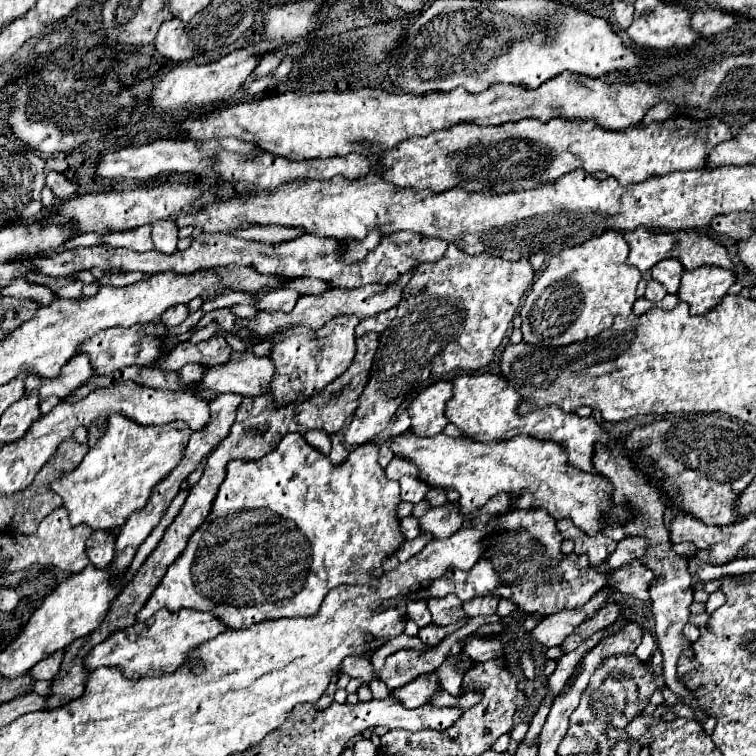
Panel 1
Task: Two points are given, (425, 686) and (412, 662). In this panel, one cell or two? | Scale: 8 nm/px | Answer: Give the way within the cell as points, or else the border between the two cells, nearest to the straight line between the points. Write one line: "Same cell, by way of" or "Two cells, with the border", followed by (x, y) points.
Two cells, with the border (392, 692), (398, 692), (405, 685), (415, 681), (417, 677), (427, 676), (429, 673), (432, 673), (432, 670), (436, 670)

